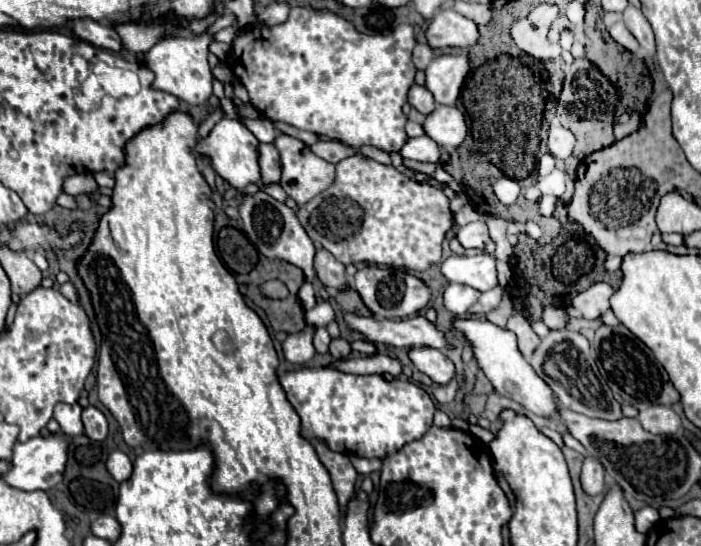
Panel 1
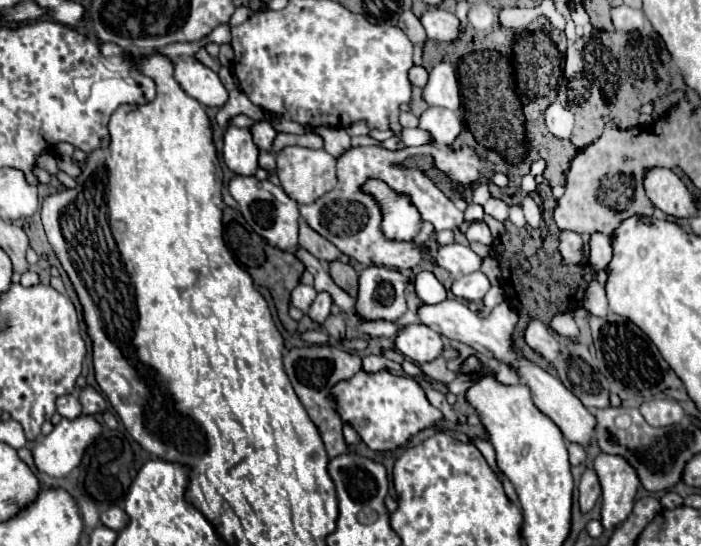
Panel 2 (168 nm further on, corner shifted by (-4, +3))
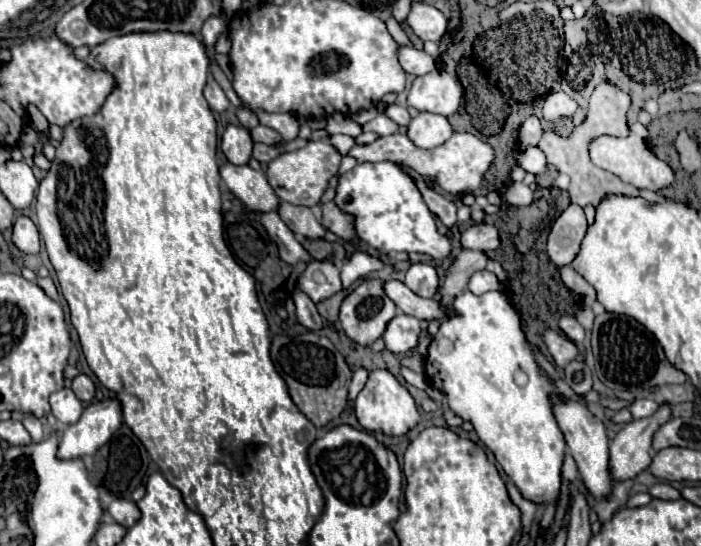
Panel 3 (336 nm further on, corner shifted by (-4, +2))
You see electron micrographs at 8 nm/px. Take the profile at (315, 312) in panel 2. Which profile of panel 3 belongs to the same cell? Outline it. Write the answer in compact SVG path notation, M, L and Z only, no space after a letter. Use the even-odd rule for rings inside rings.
M309 262L305 272L299 276L297 286L309 294L309 298L319 304L323 300L327 300L329 296L337 294L341 290L341 280L339 280L339 268L331 262Z

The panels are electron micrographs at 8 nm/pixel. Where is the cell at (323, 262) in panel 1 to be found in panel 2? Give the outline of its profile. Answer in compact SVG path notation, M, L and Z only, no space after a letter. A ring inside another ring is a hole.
M303 219L299 221L299 245L325 263L329 263L331 259L339 259L339 249L325 237L321 237L317 231L313 231Z

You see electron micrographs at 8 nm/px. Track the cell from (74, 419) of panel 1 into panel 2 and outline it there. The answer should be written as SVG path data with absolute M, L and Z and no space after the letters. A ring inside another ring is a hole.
M61 395L55 403L57 403L57 413L65 419L75 419L81 415L81 403L75 395Z

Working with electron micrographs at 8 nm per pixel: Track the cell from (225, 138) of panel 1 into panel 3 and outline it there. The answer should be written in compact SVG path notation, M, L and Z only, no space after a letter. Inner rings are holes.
M227 126L221 138L221 150L231 164L235 166L247 164L253 150L253 140L249 130L245 130L243 126Z

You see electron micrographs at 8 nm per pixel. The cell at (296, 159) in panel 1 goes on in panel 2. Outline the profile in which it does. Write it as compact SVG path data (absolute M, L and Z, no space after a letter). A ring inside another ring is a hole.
M285 147L277 155L277 177L283 191L297 203L307 205L319 199L323 193L331 191L337 183L335 177L335 157L323 149L305 149L305 147Z

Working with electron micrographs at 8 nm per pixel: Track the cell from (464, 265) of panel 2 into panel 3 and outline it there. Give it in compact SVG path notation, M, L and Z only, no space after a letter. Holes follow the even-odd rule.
M393 162L357 164L337 184L335 202L341 210L355 214L357 236L379 252L421 252L435 260L451 256L451 240L437 232L433 216L411 176Z

